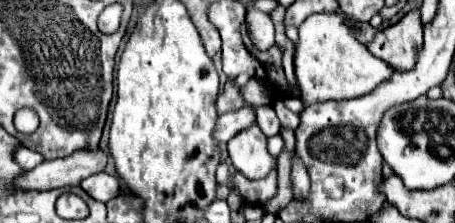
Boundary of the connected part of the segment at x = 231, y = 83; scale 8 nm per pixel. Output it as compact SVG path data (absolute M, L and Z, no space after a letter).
M227 78L223 94L219 94L219 98L217 98L217 112L223 114L223 112L229 112L229 110L237 110L243 104L245 104L243 102L243 92L235 84L235 78Z

